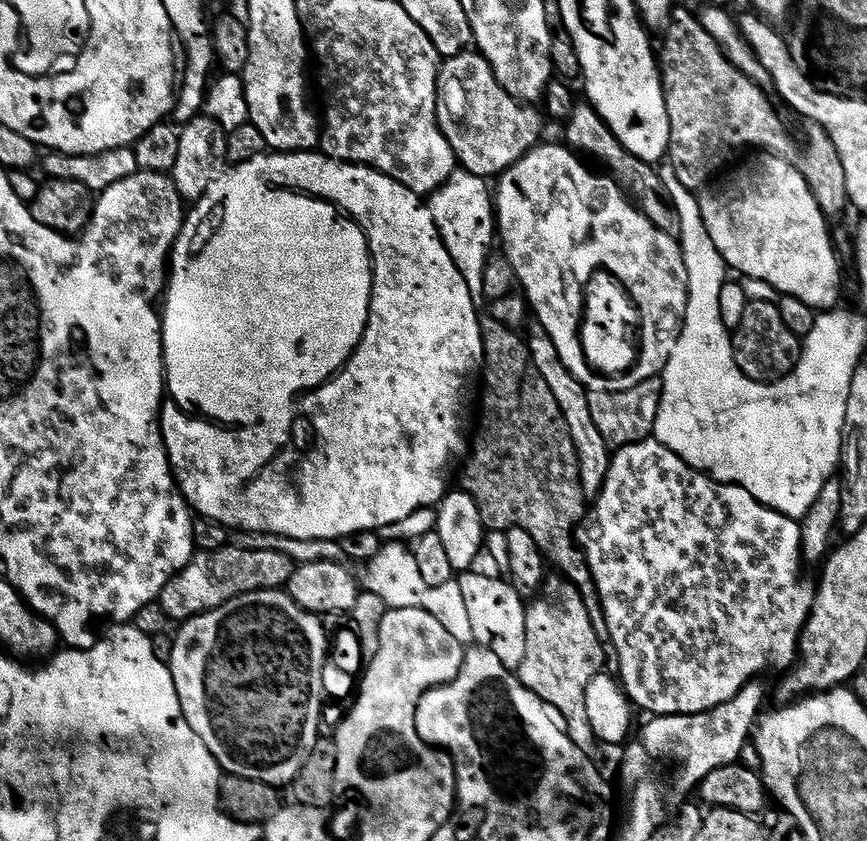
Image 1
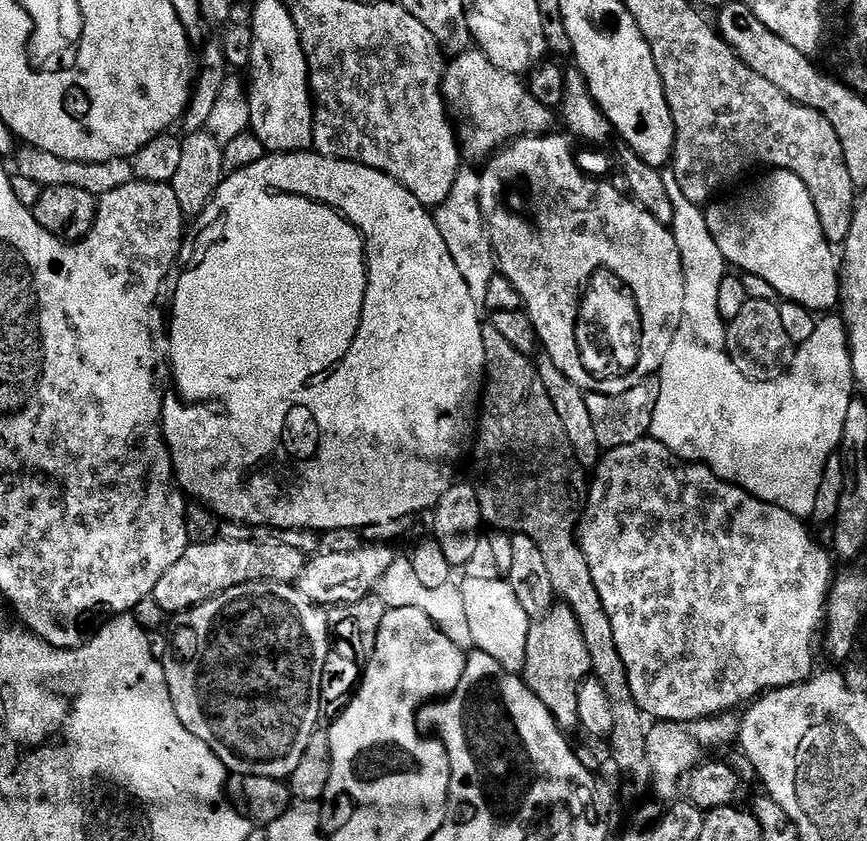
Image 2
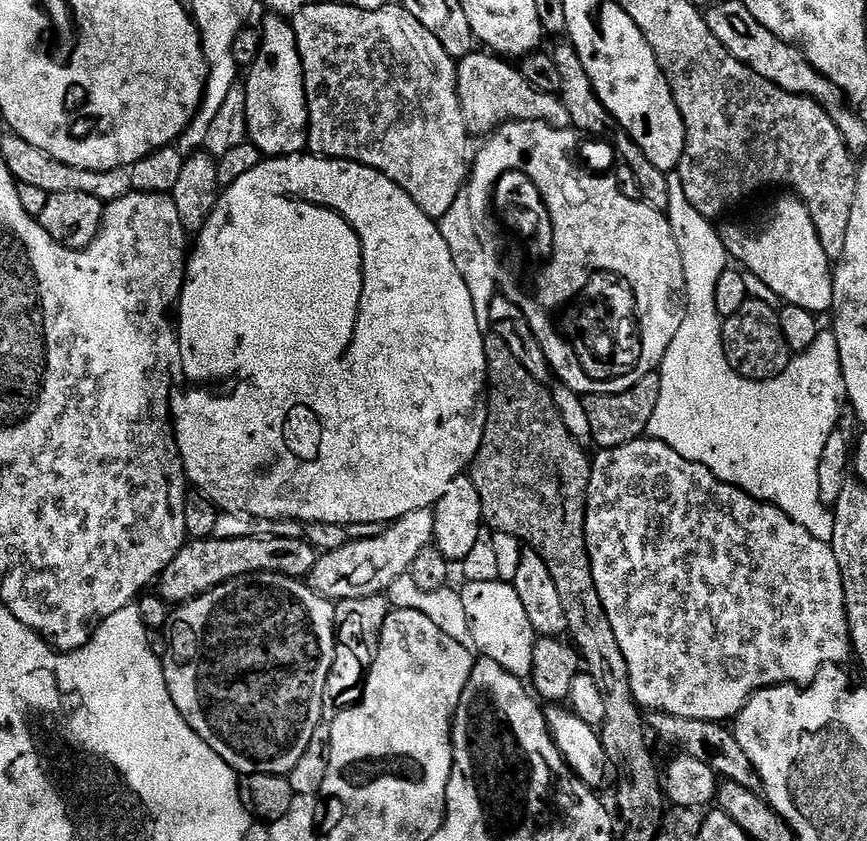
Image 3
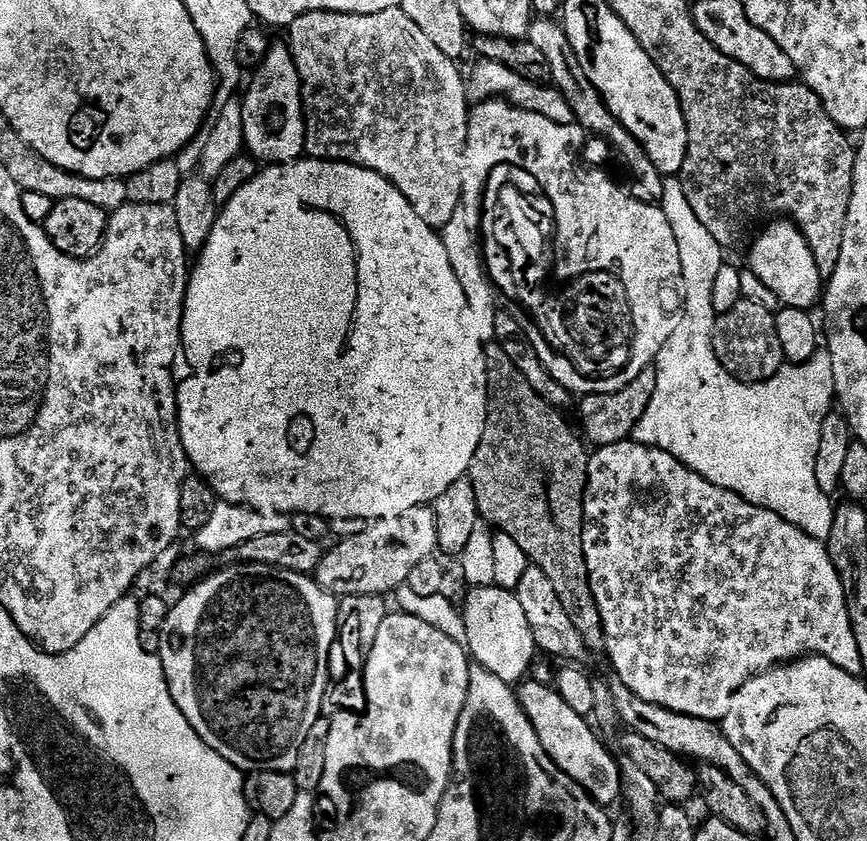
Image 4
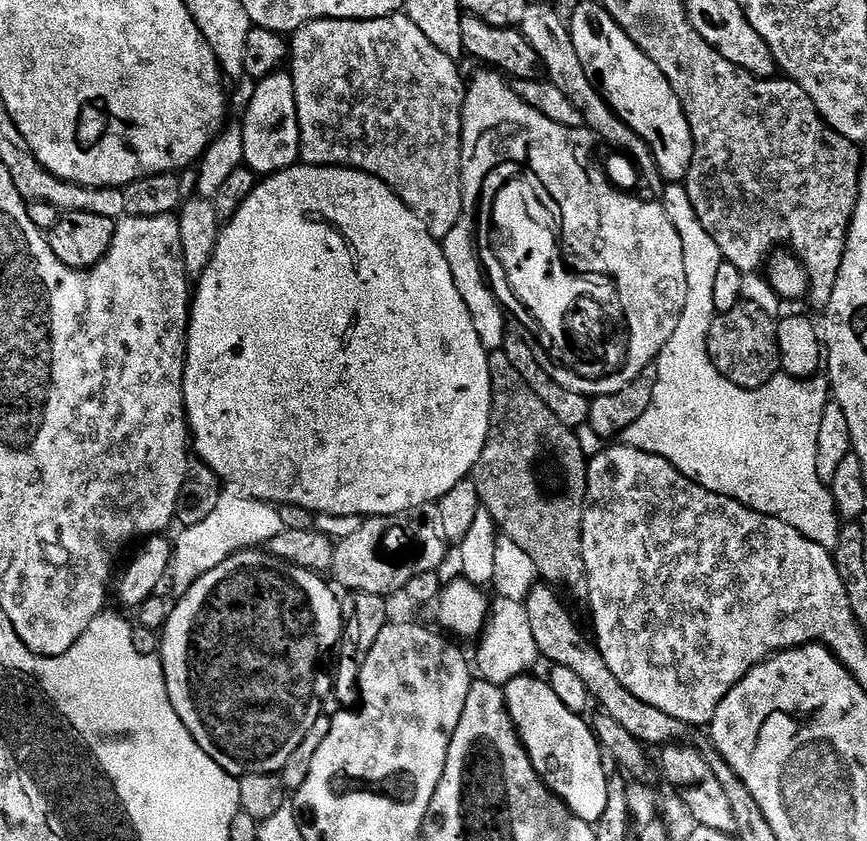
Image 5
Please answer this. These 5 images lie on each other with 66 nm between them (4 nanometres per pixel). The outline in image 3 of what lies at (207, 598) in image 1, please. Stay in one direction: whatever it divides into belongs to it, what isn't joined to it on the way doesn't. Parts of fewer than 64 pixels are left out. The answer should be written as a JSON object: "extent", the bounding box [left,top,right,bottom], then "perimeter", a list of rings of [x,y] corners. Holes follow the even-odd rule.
{"extent":[158,535,317,606],"perimeter":[[[255,535],[229,540],[188,540],[174,562],[170,562],[170,566],[166,566],[166,570],[159,576],[158,595],[167,600],[169,605],[179,606],[234,578],[249,576],[255,572],[307,578],[314,570],[317,559],[316,549],[311,548],[305,539]]]}

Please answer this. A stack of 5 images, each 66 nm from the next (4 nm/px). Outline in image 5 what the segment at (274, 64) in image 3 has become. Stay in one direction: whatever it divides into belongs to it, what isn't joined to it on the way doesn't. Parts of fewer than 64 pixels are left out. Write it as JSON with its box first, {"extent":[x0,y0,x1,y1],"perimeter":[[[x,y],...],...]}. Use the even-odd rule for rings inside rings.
{"extent":[241,71,300,178],"perimeter":[[[291,71],[272,72],[261,78],[255,87],[242,118],[241,130],[245,147],[244,164],[256,173],[257,177],[263,178],[294,167],[300,160],[298,102],[294,98]]]}

